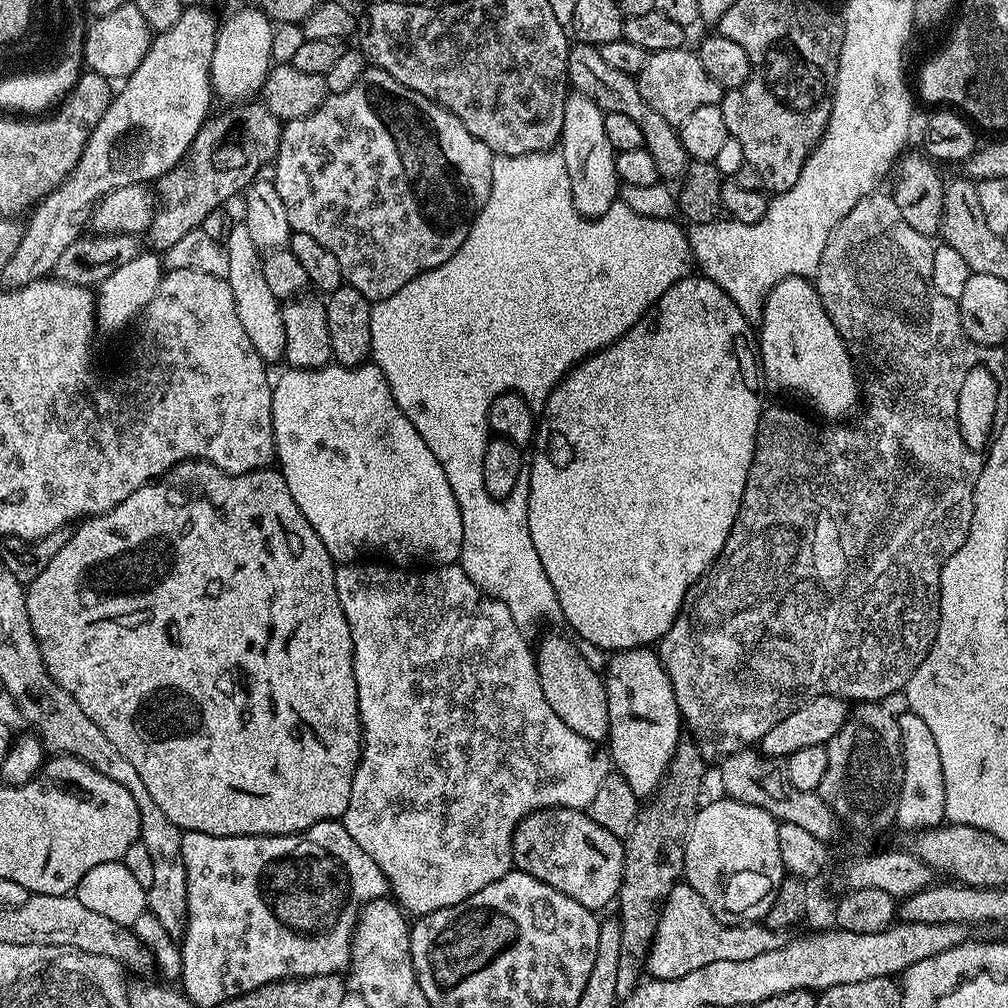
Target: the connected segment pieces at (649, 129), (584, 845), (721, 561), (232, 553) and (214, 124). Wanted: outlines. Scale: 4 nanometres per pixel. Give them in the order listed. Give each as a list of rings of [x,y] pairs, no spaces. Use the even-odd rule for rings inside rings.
[[[579,42],[569,47],[568,83],[575,91],[586,94],[586,98],[590,98],[605,113],[626,114],[626,118],[630,118],[630,122],[634,122],[638,130],[642,130],[644,147],[654,158],[654,163],[658,166],[658,174],[665,181],[679,181],[687,172],[690,158],[684,153],[677,125],[666,122],[662,114],[658,114],[651,108],[638,90],[636,77],[622,74],[622,70],[614,70],[614,66],[610,66],[603,60],[599,47]]]
[[[544,808],[541,812],[530,813],[514,830],[512,863],[519,871],[538,878],[538,882],[546,882],[546,886],[554,886],[554,890],[574,898],[574,902],[593,910],[601,910],[620,895],[624,846],[621,837],[598,826],[598,822],[594,822],[587,811],[579,808]]]
[[[877,190],[862,198],[862,202],[858,202],[858,206],[854,206],[850,214],[846,214],[846,218],[830,230],[826,250],[822,250],[822,262],[818,262],[814,277],[822,306],[855,363],[852,384],[856,384],[856,396],[852,400],[852,408],[847,408],[840,416],[827,416],[816,408],[816,404],[812,404],[812,400],[808,400],[808,396],[795,392],[792,396],[781,397],[780,404],[761,411],[754,458],[730,538],[726,538],[726,546],[720,551],[720,557],[690,586],[675,622],[658,642],[660,661],[674,686],[674,698],[678,702],[683,727],[687,735],[696,741],[700,753],[708,762],[751,749],[773,726],[778,726],[786,714],[794,714],[798,706],[815,696],[838,696],[845,702],[884,702],[887,696],[895,692],[896,695],[903,693],[908,679],[922,658],[926,658],[940,625],[941,572],[962,542],[966,542],[966,534],[970,534],[974,486],[978,482],[978,474],[982,474],[984,460],[964,460],[958,464],[952,460],[952,466],[946,466],[946,454],[930,456],[934,454],[930,452],[930,440],[914,440],[914,436],[934,436],[932,426],[918,426],[914,420],[930,420],[928,412],[940,410],[940,362],[936,362],[936,352],[940,350],[936,348],[973,348],[976,344],[962,330],[959,303],[934,290],[931,255],[916,256],[915,242],[921,239],[918,230],[902,218],[902,210],[898,210],[891,195],[884,193],[883,196],[882,193]]]
[[[183,460],[167,473],[166,478],[134,490],[130,498],[118,502],[118,506],[114,506],[109,512],[85,519],[76,530],[76,533],[73,531],[69,535],[62,550],[58,550],[58,554],[50,558],[46,570],[42,570],[42,574],[38,574],[38,578],[34,578],[34,582],[27,585],[30,626],[38,638],[42,658],[58,686],[62,686],[62,690],[72,695],[74,702],[78,702],[78,706],[86,710],[86,718],[90,718],[90,722],[94,722],[94,726],[98,726],[98,730],[102,730],[102,734],[106,734],[106,738],[114,742],[114,747],[134,765],[134,770],[142,774],[146,790],[150,790],[154,802],[158,802],[158,807],[165,812],[166,818],[170,818],[170,822],[177,824],[184,832],[201,832],[215,836],[292,836],[296,832],[305,832],[307,828],[323,820],[340,820],[350,802],[350,786],[354,782],[354,774],[360,764],[360,754],[364,747],[364,726],[360,722],[358,686],[354,678],[354,642],[350,638],[350,622],[346,622],[342,602],[338,602],[337,565],[326,546],[322,546],[322,538],[314,534],[314,526],[306,522],[306,514],[298,510],[298,502],[294,502],[294,497],[290,495],[290,486],[286,486],[284,475],[272,466],[246,474],[230,474],[218,470],[204,460]]]
[[[248,102],[243,106],[229,108],[232,108],[229,112],[224,112],[221,116],[213,115],[205,120],[203,126],[198,130],[194,142],[188,147],[186,159],[155,181],[156,209],[146,233],[146,239],[153,244],[149,244],[153,249],[167,250],[178,244],[186,234],[201,227],[205,223],[203,220],[215,208],[222,207],[227,200],[234,199],[236,195],[237,199],[248,185],[259,177],[260,169],[275,157],[276,145],[280,143],[282,121],[274,114],[270,114],[270,110],[263,102]]]

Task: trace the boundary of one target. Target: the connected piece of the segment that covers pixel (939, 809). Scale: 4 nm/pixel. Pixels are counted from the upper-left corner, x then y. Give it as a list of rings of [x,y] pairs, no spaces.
[[[911,710],[899,713],[898,730],[900,731],[900,749],[902,750],[902,786],[896,807],[895,827],[905,828],[909,834],[924,832],[928,828],[939,828],[945,823],[944,807],[946,806],[946,786],[942,778],[942,758],[938,756],[938,745],[933,736]]]

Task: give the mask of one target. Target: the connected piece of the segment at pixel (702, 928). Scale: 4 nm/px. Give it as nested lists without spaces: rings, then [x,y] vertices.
[[[686,882],[675,884],[660,909],[660,921],[648,947],[646,972],[651,979],[678,979],[707,966],[710,962],[746,961],[758,954],[770,954],[786,943],[785,937],[767,923],[723,924],[702,902],[702,894]]]

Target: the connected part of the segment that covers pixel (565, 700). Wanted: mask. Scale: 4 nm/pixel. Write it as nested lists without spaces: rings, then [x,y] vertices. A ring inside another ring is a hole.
[[[544,636],[534,648],[538,682],[542,686],[542,694],[546,694],[546,702],[550,702],[550,710],[574,730],[574,734],[582,734],[582,738],[604,742],[608,739],[608,703],[601,673],[590,662],[586,662],[581,645],[575,639],[567,640],[564,636]]]

